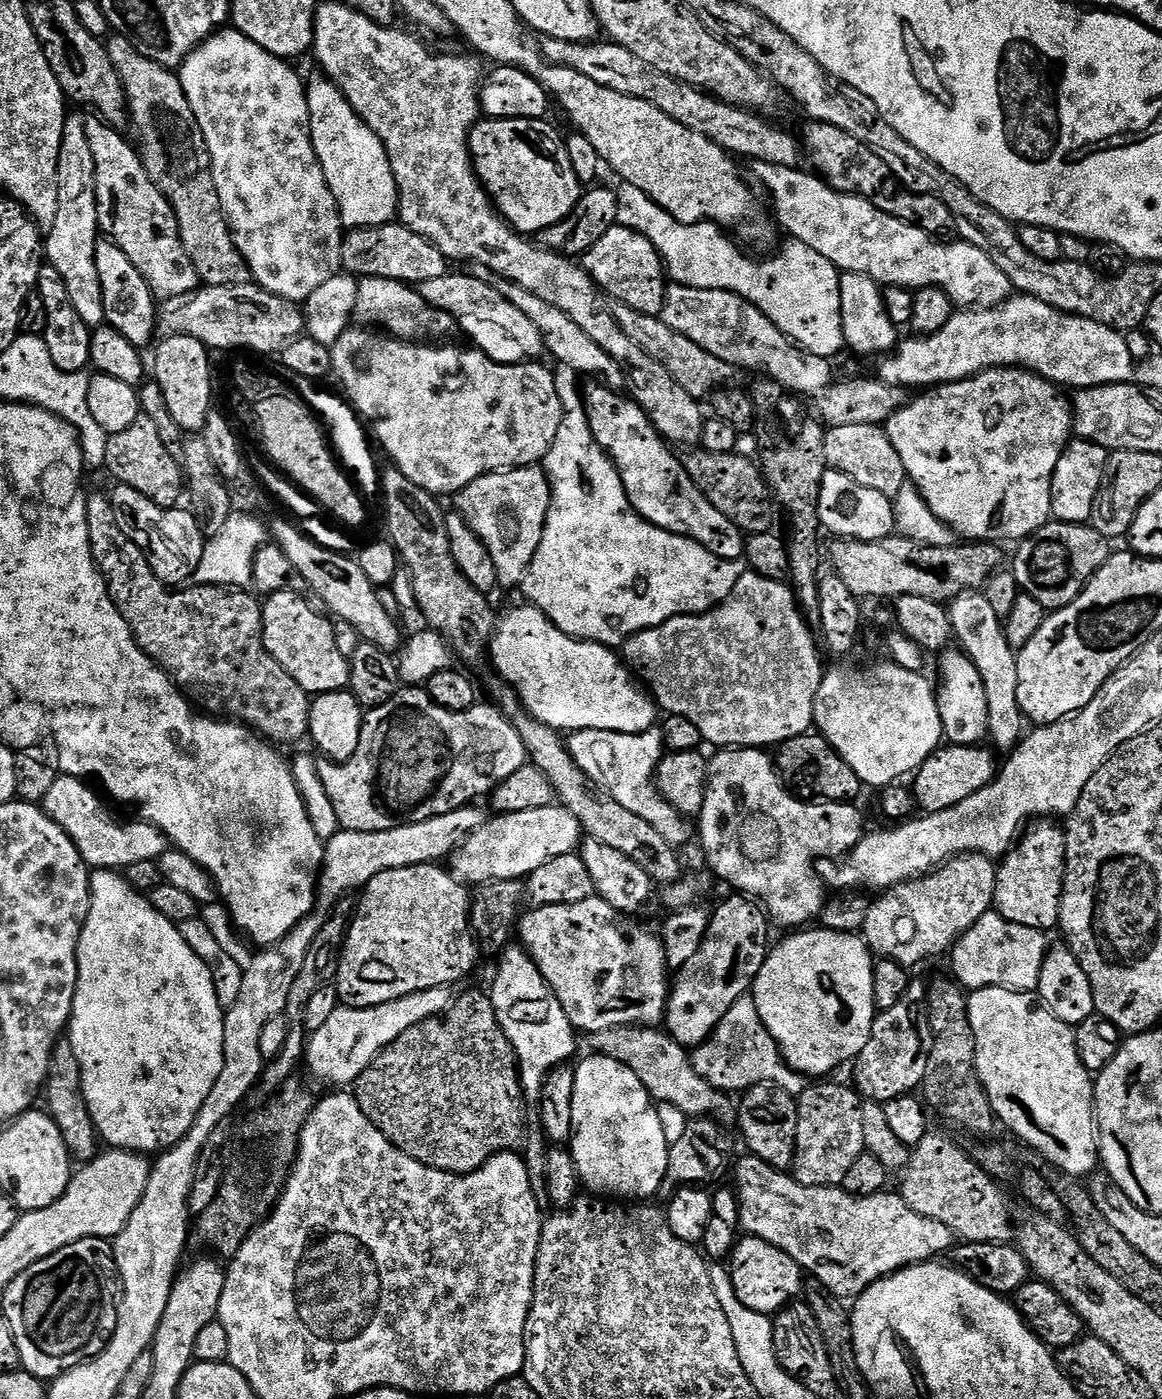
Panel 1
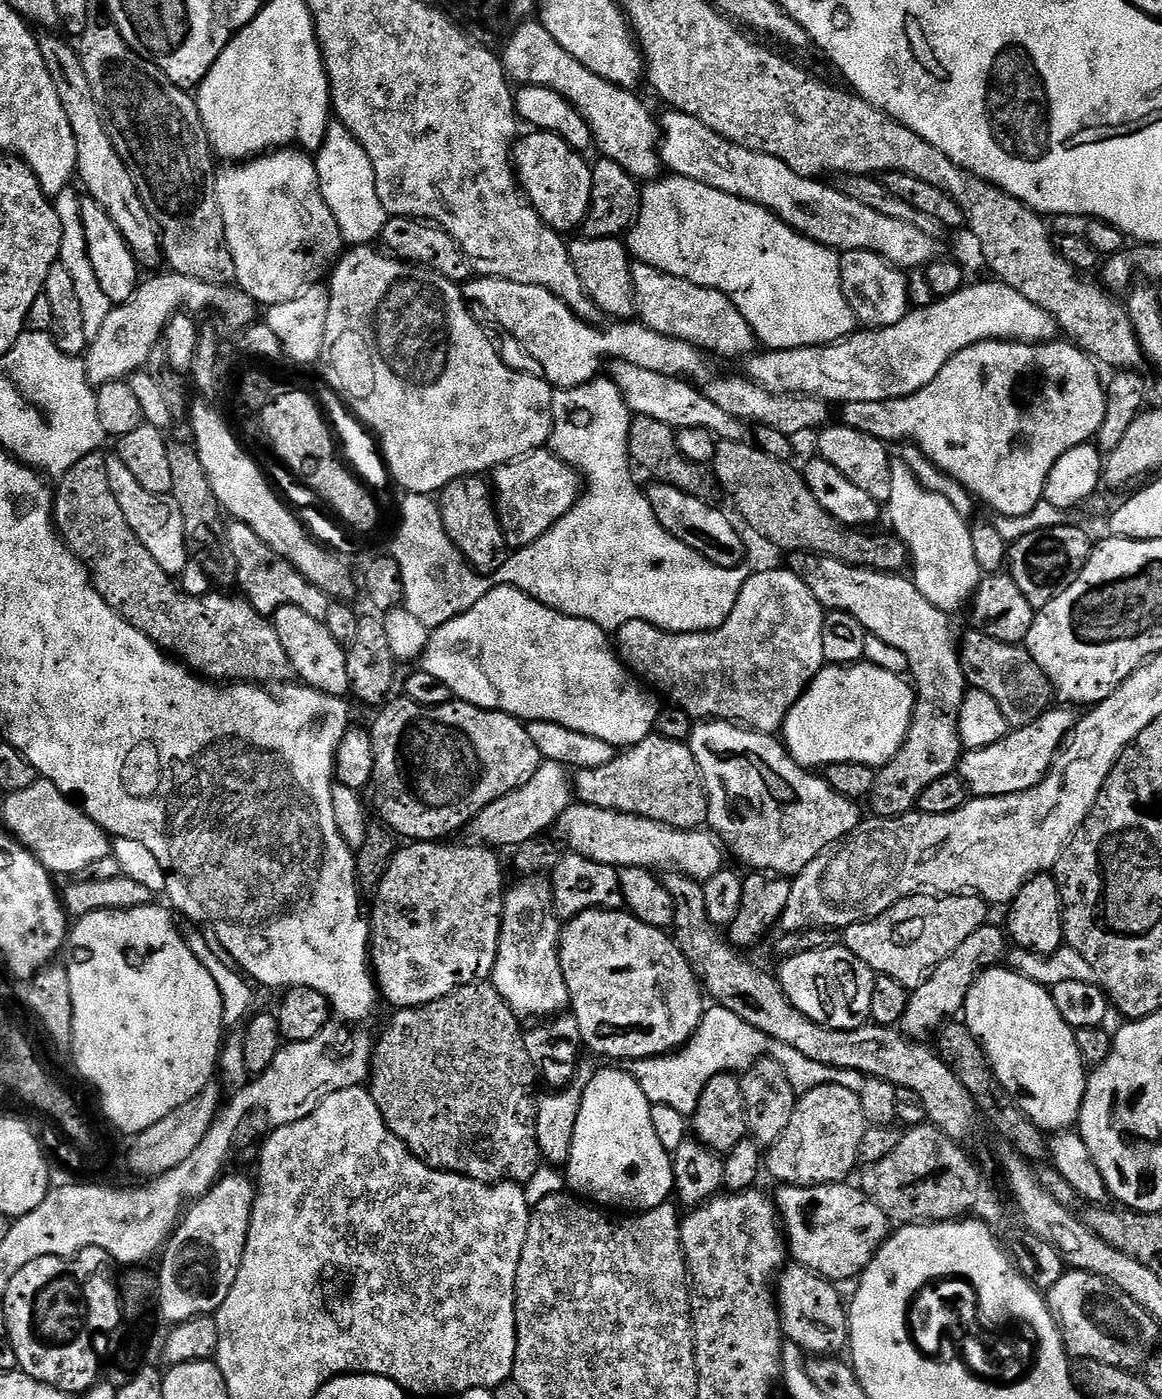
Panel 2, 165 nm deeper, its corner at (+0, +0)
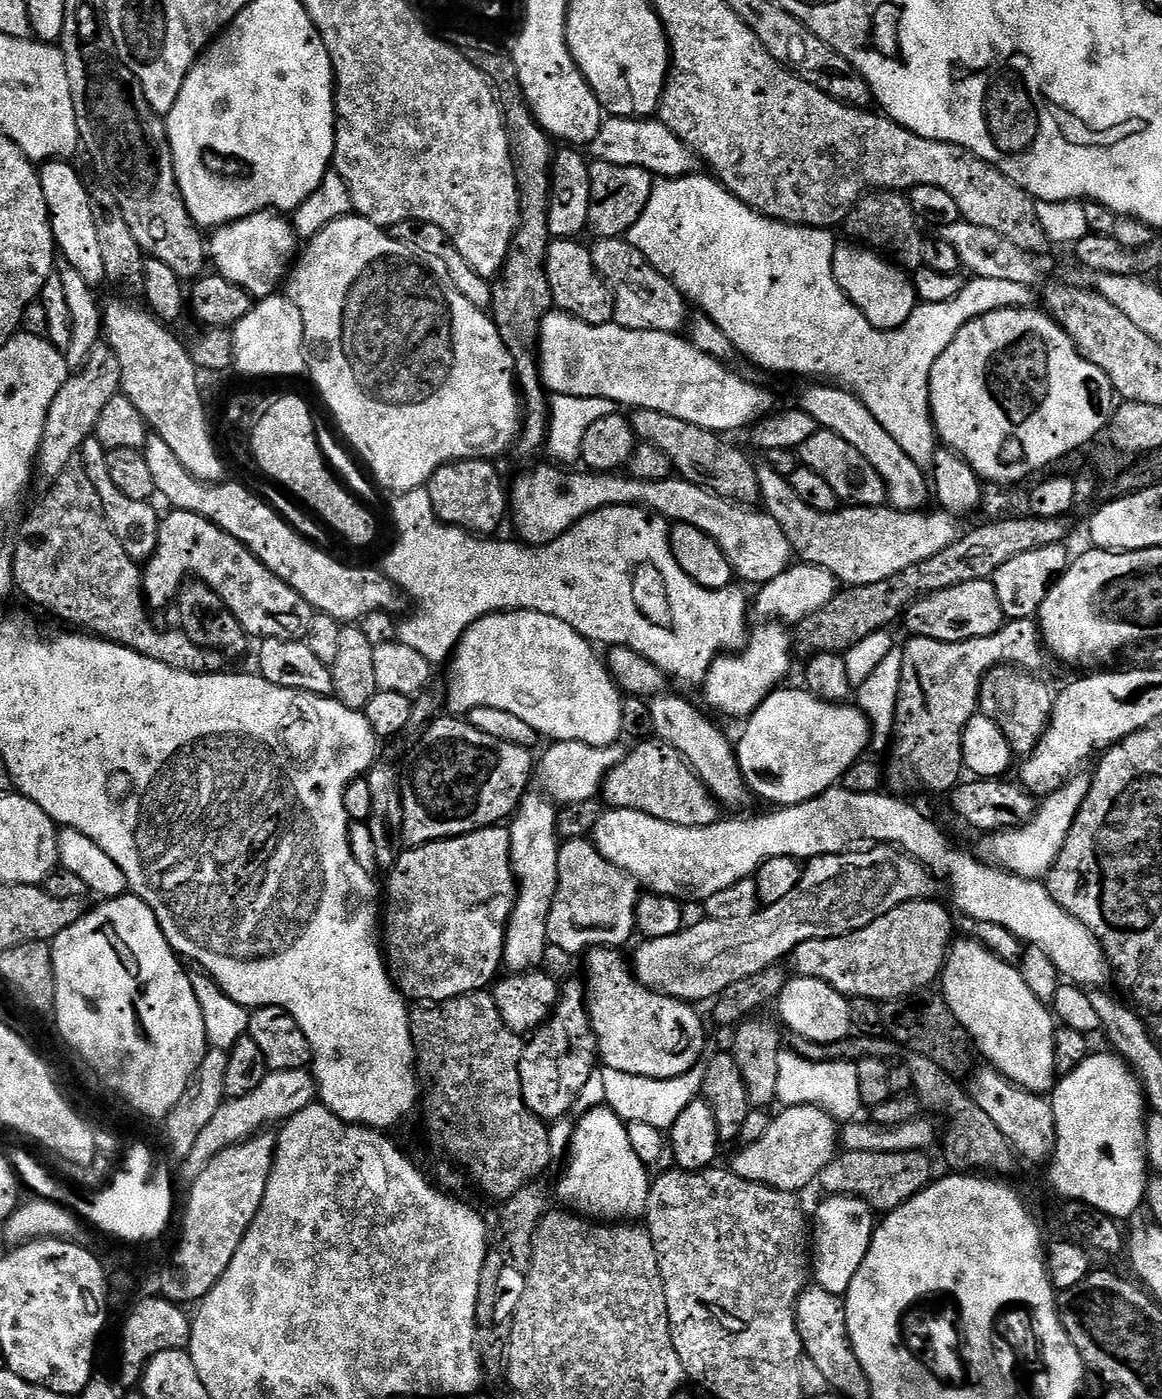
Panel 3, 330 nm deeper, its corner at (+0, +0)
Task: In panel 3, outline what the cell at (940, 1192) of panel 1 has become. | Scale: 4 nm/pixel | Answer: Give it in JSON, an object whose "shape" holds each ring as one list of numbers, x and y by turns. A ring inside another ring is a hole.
{"shape":[[841,1151,836,1159,822,1170,818,1184,825,1188,825,1193,833,1196,857,1196,865,1200,877,1213,887,1214,902,1206,911,1196,917,1196,923,1188,933,1183,932,1160,927,1151,922,1152,845,1152]]}

